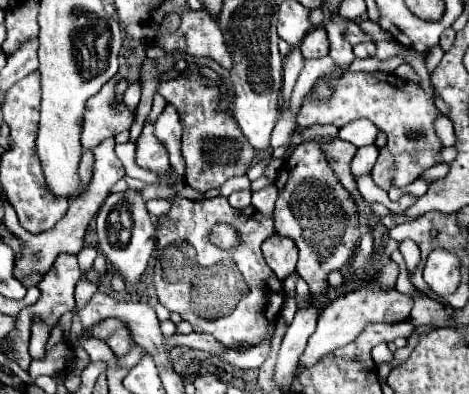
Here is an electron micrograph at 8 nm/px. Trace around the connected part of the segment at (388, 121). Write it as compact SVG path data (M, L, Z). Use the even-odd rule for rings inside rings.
M345 72L333 90L333 98L329 102L309 102L303 100L301 112L297 116L299 126L313 126L313 124L333 124L337 128L353 122L355 118L371 120L379 130L387 134L387 146L381 148L377 164L373 166L373 182L383 188L391 190L393 186L407 186L411 184L423 170L431 168L437 160L435 154L441 148L441 142L435 136L433 120L437 116L435 106L429 102L423 90L413 82L401 80L389 72ZM419 132L417 136L409 134ZM419 158L419 170L417 170Z

